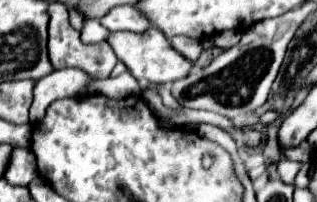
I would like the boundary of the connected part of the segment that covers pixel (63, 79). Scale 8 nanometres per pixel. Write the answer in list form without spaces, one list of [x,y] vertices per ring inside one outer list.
[[[81,68],[55,70],[49,76],[37,80],[35,92],[33,92],[35,98],[33,98],[33,106],[31,106],[31,124],[37,124],[37,120],[41,116],[45,116],[45,108],[49,108],[49,104],[53,100],[85,94],[85,86],[89,80],[91,80],[91,76],[87,72],[83,72]]]

